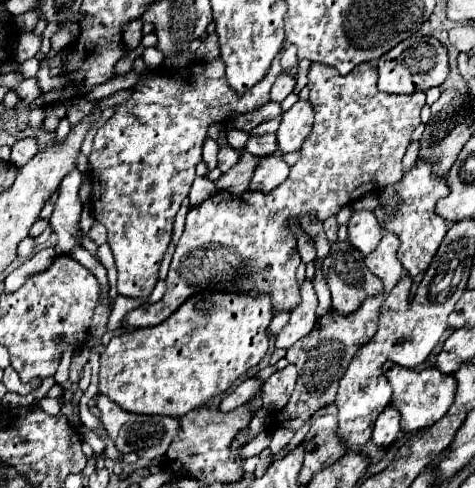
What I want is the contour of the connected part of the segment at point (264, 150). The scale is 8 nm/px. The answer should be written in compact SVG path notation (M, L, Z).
M266 133L266 135L260 135L260 137L250 137L248 145L246 145L246 151L256 155L256 157L274 153L276 151L276 135L274 133Z

